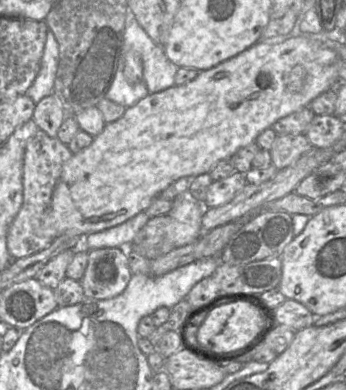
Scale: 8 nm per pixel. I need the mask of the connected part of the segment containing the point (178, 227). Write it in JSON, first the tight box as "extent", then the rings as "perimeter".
{"extent":[160,190,202,254],"perimeter":[[[188,190],[173,200],[172,209],[167,215],[170,223],[160,244],[161,254],[193,243],[202,235],[202,207]]]}

